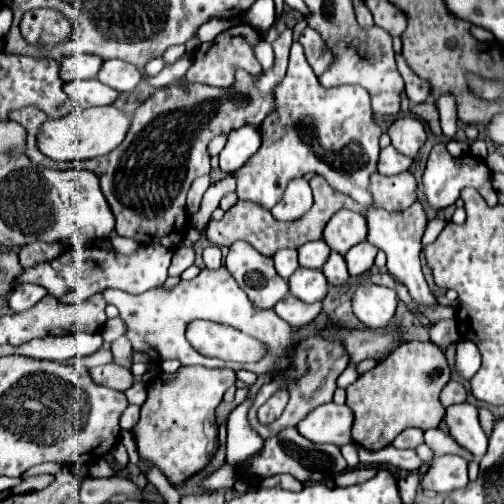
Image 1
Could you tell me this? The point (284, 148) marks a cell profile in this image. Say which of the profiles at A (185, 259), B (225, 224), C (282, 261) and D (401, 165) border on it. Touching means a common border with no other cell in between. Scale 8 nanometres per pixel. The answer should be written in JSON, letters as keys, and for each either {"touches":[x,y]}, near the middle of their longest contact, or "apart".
{"A":"apart","B":{"touches":[340,190]},"C":"apart","D":{"touches":[376,159]}}

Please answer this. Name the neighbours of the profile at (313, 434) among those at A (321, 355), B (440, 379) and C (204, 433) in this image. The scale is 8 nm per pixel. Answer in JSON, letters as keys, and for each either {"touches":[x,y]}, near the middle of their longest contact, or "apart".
{"A":{"touches":[311,411]},"B":{"touches":[352,422]},"C":"apart"}

